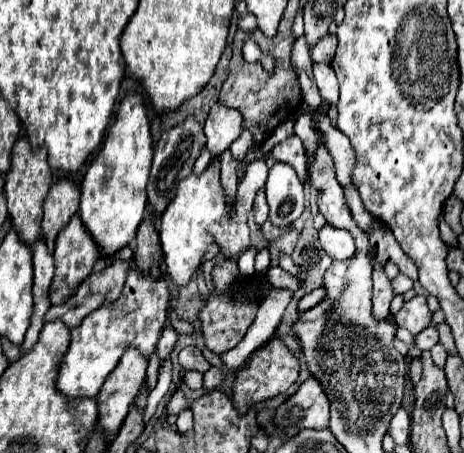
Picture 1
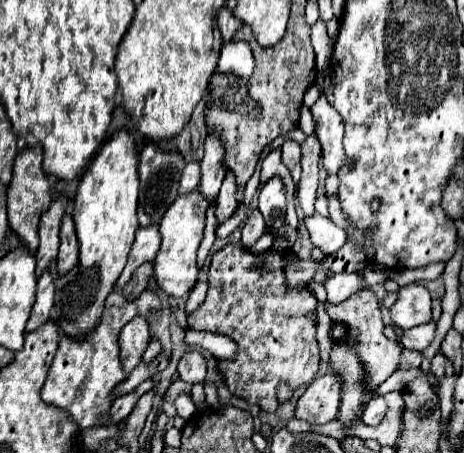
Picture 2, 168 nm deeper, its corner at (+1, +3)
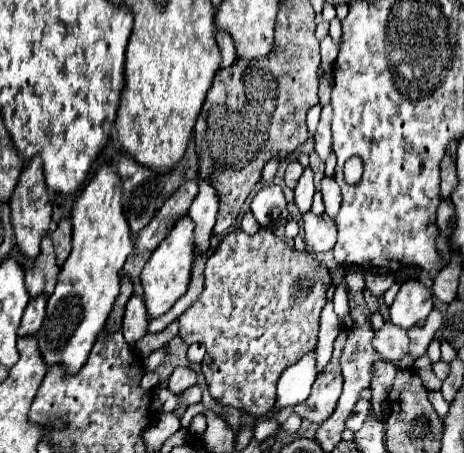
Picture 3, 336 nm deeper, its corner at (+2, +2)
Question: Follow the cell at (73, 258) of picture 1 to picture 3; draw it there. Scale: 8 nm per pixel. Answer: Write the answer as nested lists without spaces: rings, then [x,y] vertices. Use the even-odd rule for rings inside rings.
[[[64,218],[64,220],[58,222],[56,230],[52,232],[52,240],[54,240],[58,264],[62,266],[66,262],[66,258],[70,256],[70,240],[72,240],[72,226],[70,226],[68,218]]]

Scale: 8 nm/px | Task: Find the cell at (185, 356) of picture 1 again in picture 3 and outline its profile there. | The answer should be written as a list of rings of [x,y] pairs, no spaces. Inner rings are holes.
[[[178,366],[178,368],[174,368],[174,372],[172,372],[172,376],[170,376],[170,382],[168,382],[168,388],[172,390],[172,392],[176,392],[176,394],[180,394],[180,392],[184,392],[186,388],[190,388],[190,386],[194,386],[196,384],[196,372],[190,368],[190,366]]]

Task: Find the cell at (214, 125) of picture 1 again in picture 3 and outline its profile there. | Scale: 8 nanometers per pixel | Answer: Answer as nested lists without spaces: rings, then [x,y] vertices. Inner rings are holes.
[[[198,180],[198,196],[194,198],[188,214],[196,224],[196,256],[198,254],[206,254],[210,248],[210,234],[216,222],[216,214],[218,214],[218,192],[214,188],[214,184],[210,180]]]

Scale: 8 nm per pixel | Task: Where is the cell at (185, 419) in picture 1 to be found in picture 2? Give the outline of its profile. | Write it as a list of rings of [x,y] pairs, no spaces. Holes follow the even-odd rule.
[[[179,393],[179,397],[175,399],[175,407],[177,407],[177,415],[183,419],[189,419],[197,413],[197,407],[195,407],[189,393]]]

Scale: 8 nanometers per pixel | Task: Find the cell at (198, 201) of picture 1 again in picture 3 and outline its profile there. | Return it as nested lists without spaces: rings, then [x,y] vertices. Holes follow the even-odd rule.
[[[186,214],[186,216],[178,218],[172,232],[152,252],[150,260],[146,262],[146,266],[142,270],[140,278],[142,278],[144,300],[146,300],[146,310],[148,310],[150,318],[158,318],[158,316],[166,314],[174,306],[174,302],[186,294],[188,284],[190,284],[192,260],[194,260],[194,222]]]

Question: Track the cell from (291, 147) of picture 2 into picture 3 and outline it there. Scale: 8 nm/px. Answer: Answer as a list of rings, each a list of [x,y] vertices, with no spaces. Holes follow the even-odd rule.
[[[294,160],[294,162],[288,164],[288,168],[286,168],[286,176],[284,176],[288,188],[294,188],[294,186],[296,186],[296,182],[298,182],[300,176],[302,176],[302,170],[304,170],[304,168],[302,168],[302,164],[300,164],[298,160]]]

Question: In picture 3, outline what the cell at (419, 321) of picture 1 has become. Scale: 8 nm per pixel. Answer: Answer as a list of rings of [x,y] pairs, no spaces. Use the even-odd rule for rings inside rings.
[[[406,280],[390,306],[390,322],[408,330],[424,320],[432,306],[432,292],[424,284],[418,280]]]

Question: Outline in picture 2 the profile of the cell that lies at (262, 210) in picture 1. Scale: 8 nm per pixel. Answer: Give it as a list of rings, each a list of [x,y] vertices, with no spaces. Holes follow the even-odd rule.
[[[253,211],[253,213],[247,217],[247,221],[245,221],[241,233],[243,233],[241,243],[243,243],[247,249],[253,247],[257,239],[265,233],[265,221],[263,221],[263,217],[261,217],[259,211]]]

